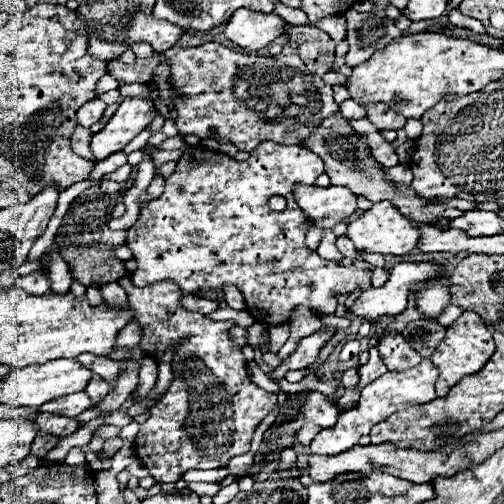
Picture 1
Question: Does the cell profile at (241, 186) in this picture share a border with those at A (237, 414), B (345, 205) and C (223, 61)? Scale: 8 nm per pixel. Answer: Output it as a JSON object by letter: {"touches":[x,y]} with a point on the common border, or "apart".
{"A":{"touches":[158,281]},"B":{"touches":[295,198]},"C":{"touches":[276,142]}}

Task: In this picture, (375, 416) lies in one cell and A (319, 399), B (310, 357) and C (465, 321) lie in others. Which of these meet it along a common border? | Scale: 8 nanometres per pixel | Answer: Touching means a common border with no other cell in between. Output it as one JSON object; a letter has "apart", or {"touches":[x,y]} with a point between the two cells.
{"A":{"touches":[335,420]},"B":"apart","C":{"touches":[438,377]}}

